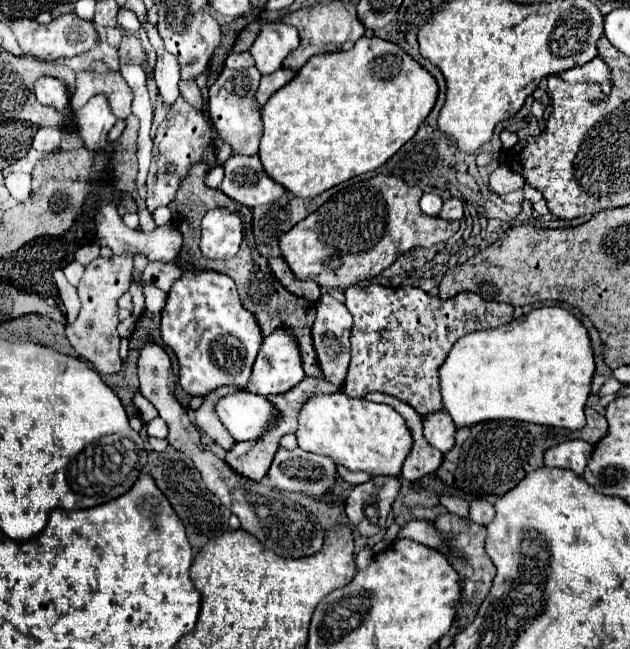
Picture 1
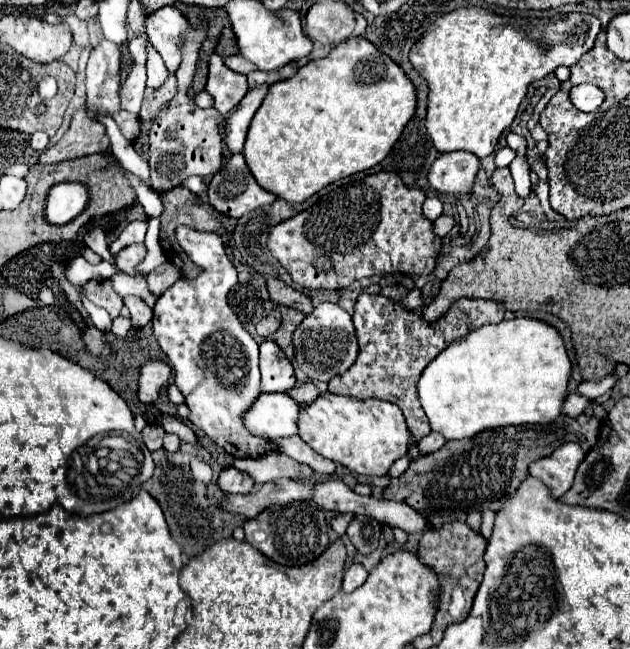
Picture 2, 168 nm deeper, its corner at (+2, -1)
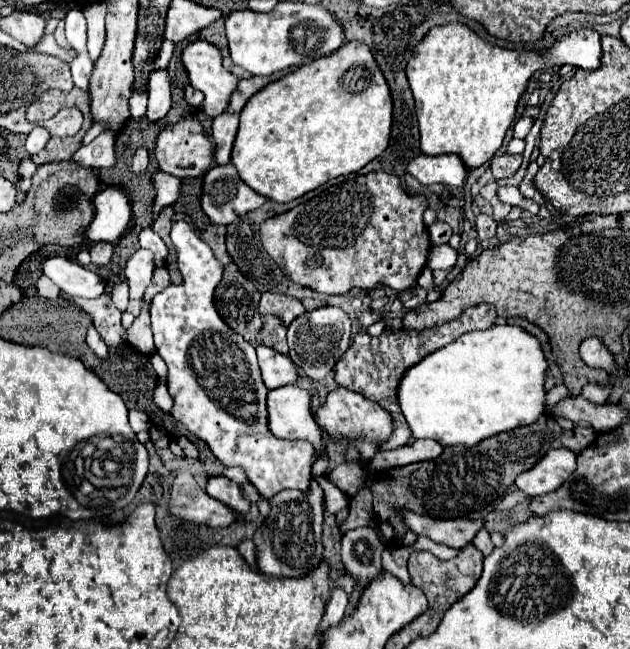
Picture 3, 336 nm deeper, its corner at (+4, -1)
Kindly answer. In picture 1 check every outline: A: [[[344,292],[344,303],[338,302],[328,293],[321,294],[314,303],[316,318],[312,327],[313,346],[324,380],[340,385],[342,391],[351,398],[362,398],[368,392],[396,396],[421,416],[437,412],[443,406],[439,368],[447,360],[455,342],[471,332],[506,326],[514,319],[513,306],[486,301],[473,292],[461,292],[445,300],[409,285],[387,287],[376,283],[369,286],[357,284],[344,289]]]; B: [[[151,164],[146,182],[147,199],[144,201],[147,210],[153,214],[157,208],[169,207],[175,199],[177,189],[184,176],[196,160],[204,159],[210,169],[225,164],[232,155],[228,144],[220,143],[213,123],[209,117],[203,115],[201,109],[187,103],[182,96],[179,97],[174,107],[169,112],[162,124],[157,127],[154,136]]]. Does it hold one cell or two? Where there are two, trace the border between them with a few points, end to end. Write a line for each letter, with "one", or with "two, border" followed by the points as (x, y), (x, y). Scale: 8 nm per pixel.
A: two, border (344, 303), (350, 313), (352, 323), (349, 332), (350, 359), (344, 382), (341, 386)
B: one

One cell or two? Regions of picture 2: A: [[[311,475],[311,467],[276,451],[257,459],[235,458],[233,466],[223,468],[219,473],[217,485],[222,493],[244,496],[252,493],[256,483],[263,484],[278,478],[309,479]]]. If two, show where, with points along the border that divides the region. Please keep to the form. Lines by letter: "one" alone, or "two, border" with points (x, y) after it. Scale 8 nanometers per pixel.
A: two, border (232, 466), (248, 474), (255, 483)

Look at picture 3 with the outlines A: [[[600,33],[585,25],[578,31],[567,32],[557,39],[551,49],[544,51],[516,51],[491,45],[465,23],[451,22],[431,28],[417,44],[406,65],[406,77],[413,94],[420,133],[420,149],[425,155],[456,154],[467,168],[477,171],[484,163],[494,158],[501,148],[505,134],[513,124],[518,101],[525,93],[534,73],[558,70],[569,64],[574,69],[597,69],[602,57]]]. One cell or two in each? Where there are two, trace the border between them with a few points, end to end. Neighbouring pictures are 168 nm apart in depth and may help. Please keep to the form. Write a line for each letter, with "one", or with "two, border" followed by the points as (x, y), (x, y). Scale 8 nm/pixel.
A: one

